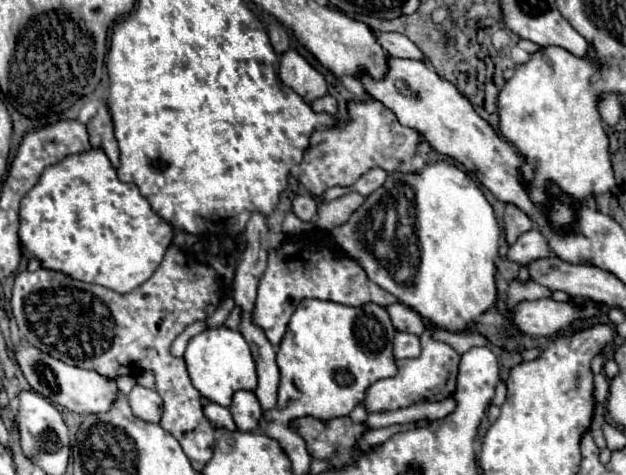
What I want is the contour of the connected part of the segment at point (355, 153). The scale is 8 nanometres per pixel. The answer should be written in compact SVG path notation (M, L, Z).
M362 99L362 101L350 101L348 103L348 121L336 127L320 127L310 135L310 147L304 153L304 159L300 163L302 175L300 175L300 183L316 197L320 197L326 189L330 187L350 187L354 185L360 175L364 175L366 171L374 169L374 167L382 167L384 171L394 171L394 169L402 169L402 173L410 171L412 165L412 157L416 155L416 147L418 147L418 137L420 133L416 129L404 127L398 123L396 115L384 107L380 101L376 99Z

